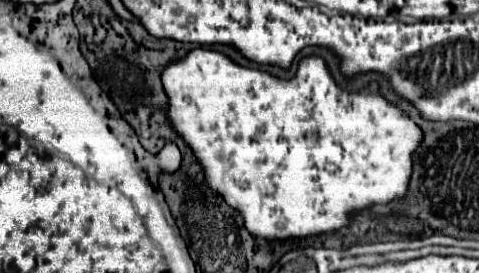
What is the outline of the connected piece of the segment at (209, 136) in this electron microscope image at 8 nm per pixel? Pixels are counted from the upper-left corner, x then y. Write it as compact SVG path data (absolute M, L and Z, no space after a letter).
M192 49L182 61L174 61L166 73L162 73L162 83L168 95L168 117L178 131L186 139L186 143L194 149L198 161L204 165L208 187L216 193L220 193L228 205L236 207L246 221L246 229L252 235L262 235L266 239L288 239L288 237L308 237L308 235L320 235L320 233L332 233L340 227L346 227L350 223L350 211L366 209L372 203L392 201L394 197L406 195L406 181L410 179L410 153L418 147L418 141L422 141L422 131L400 113L400 109L394 103L388 103L382 99L376 85L370 85L368 91L362 93L346 93L340 87L336 87L334 79L330 77L324 61L320 57L306 57L302 59L298 67L298 75L290 81L282 81L272 77L270 73L258 71L258 69L246 69L232 63L222 53L216 53L212 49Z

